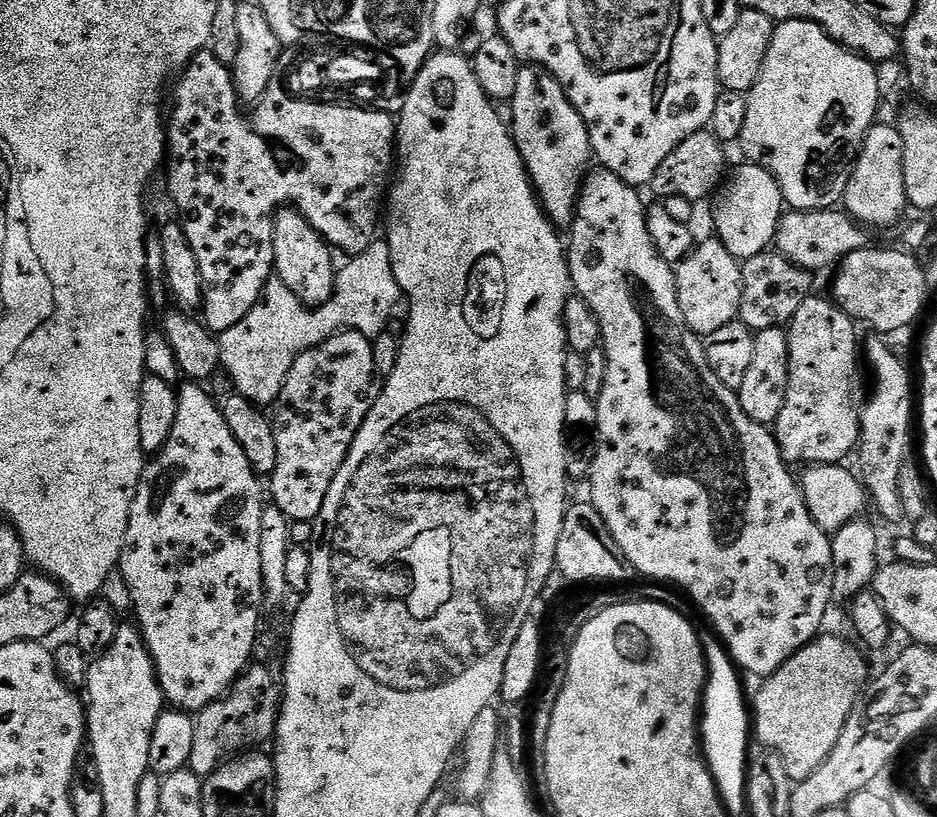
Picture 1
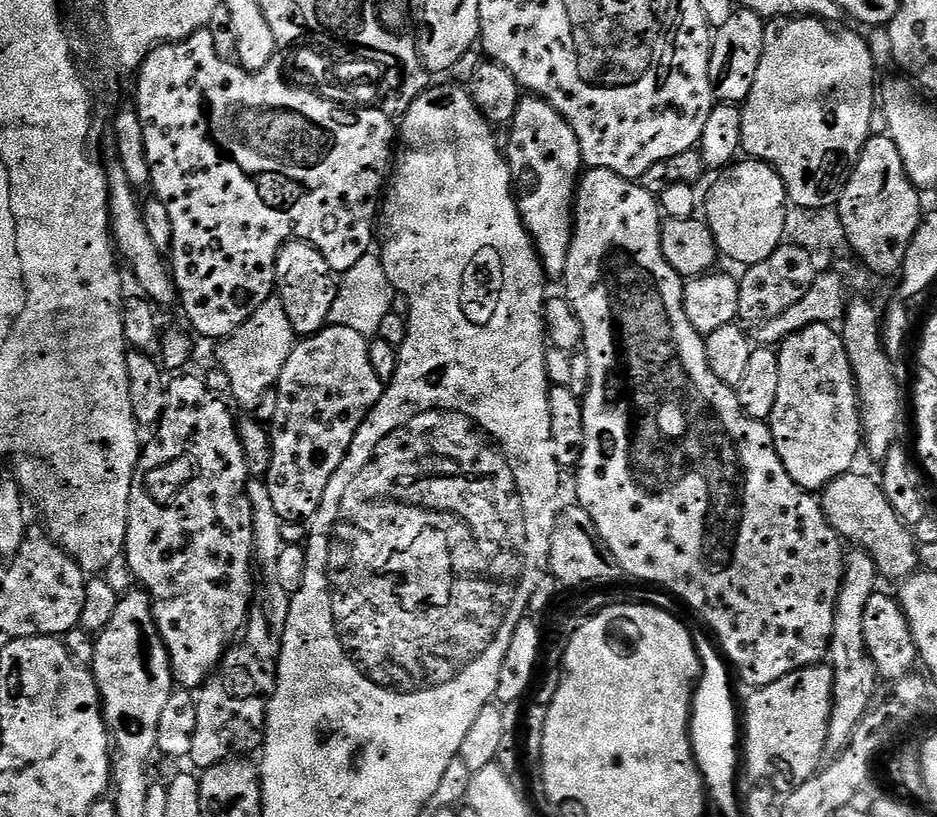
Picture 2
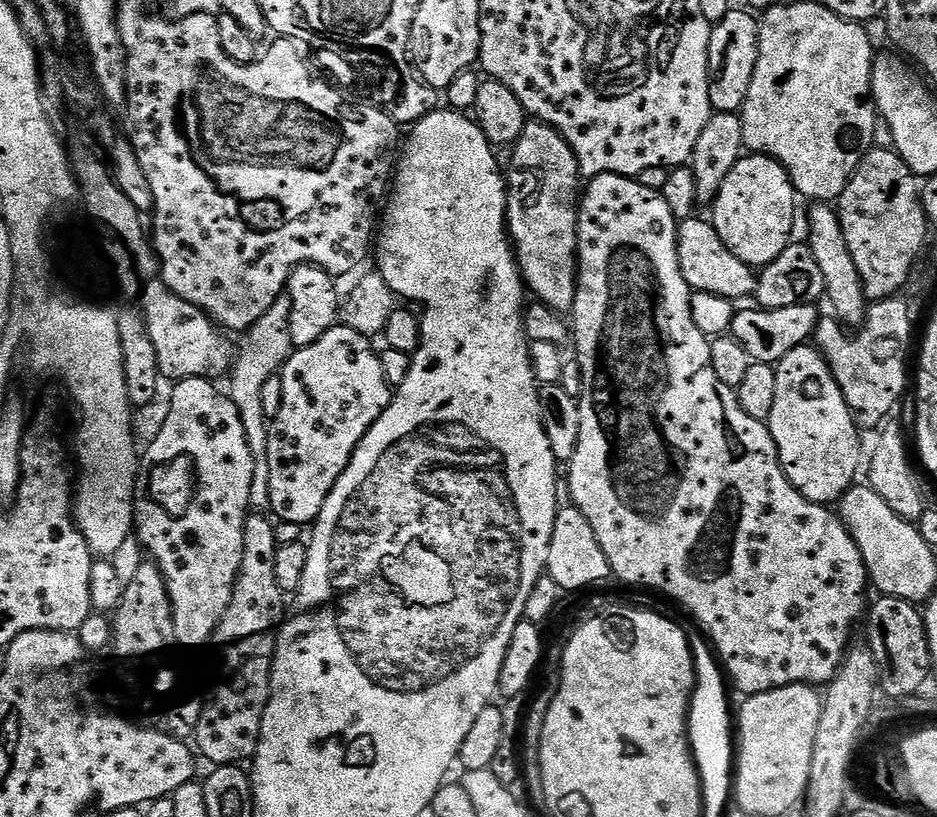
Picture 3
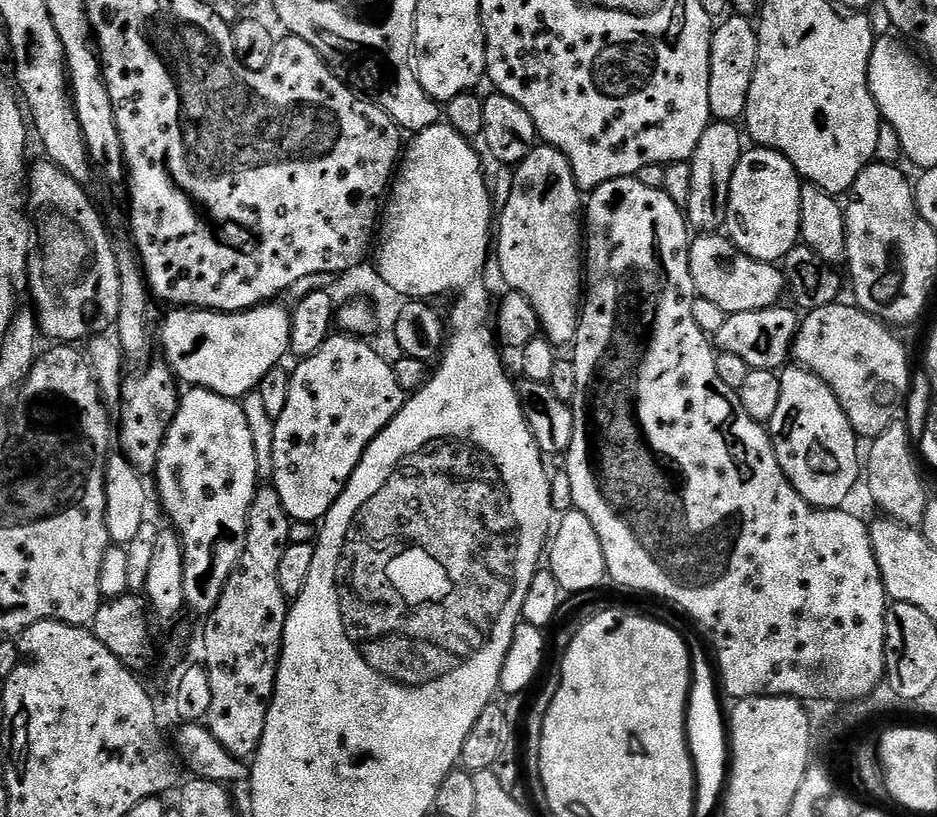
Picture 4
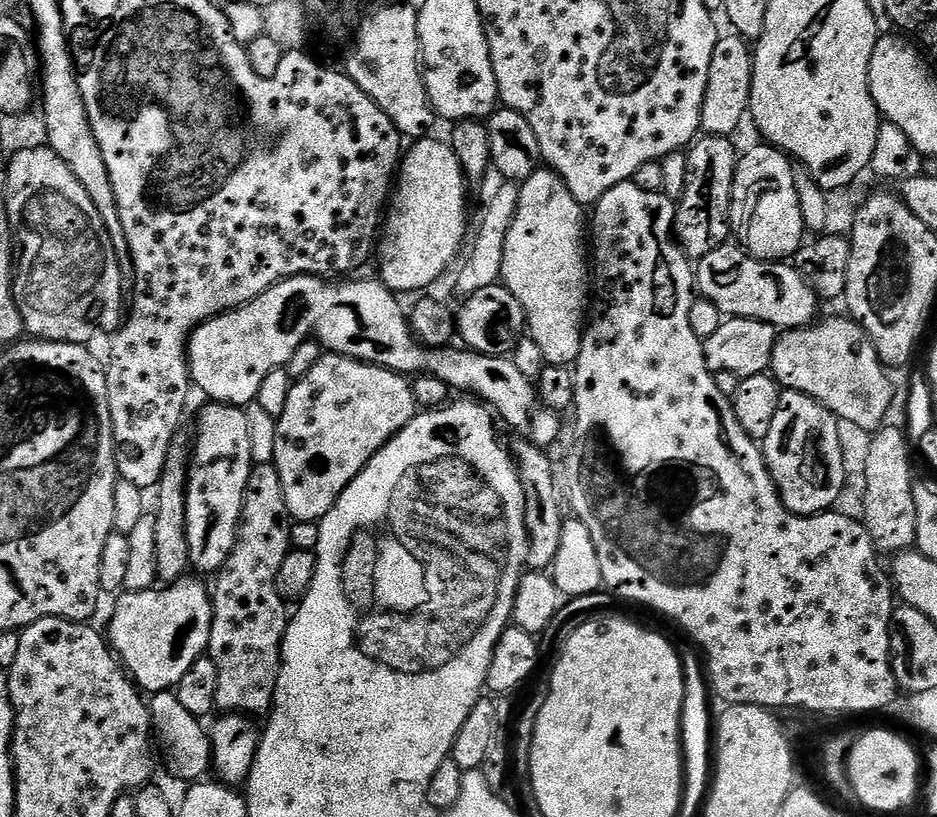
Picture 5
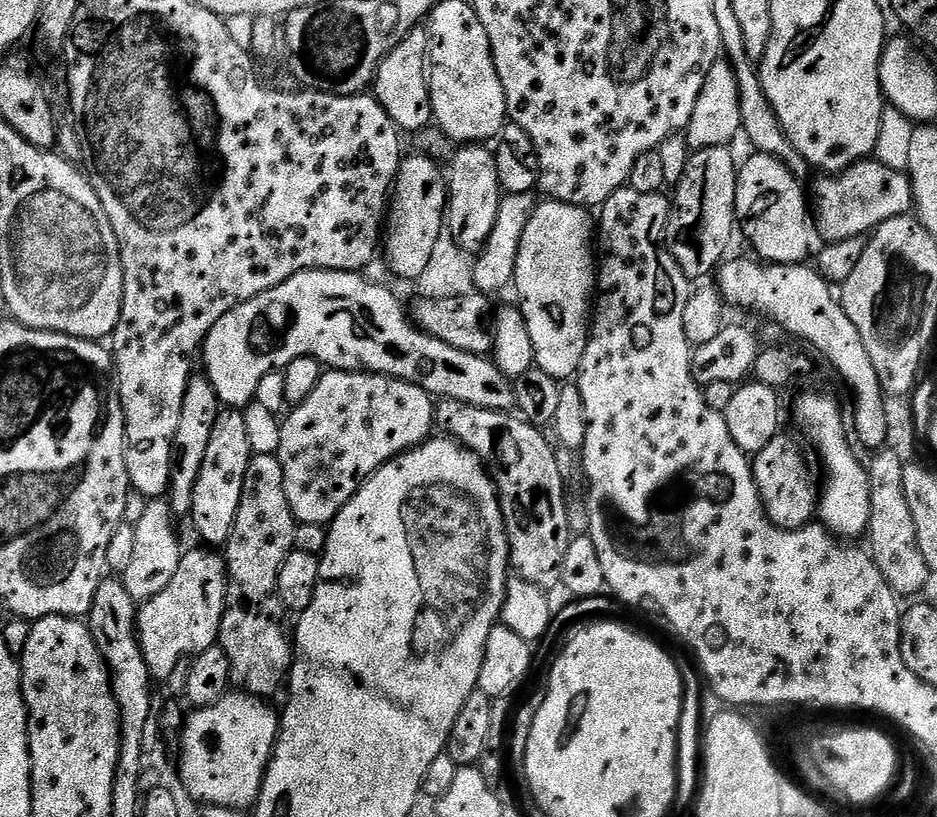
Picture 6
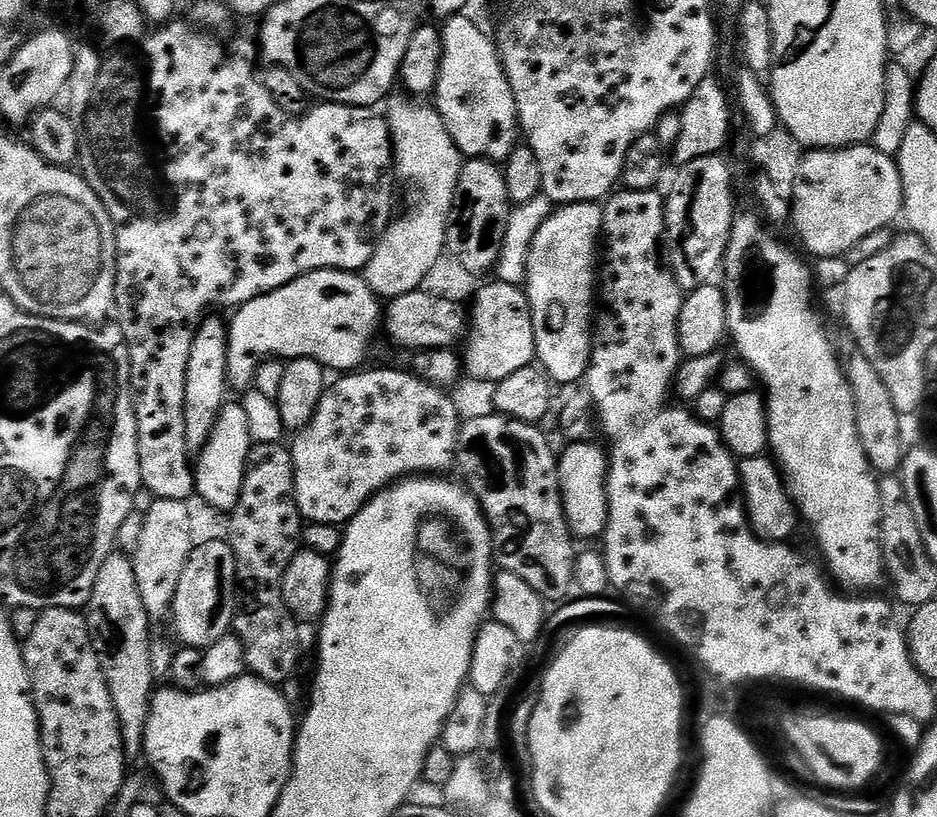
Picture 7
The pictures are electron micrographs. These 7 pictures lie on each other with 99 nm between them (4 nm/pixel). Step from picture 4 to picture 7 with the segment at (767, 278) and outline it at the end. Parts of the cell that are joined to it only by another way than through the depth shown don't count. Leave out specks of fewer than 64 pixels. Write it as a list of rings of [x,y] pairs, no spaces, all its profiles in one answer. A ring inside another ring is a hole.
[[[852,350],[847,357],[843,357],[844,373],[854,398],[854,418],[858,426],[858,438],[862,442],[862,450],[866,450],[866,458],[870,462],[872,471],[877,474],[896,474],[904,463],[906,449],[902,444],[901,414],[894,410],[894,401],[886,391],[882,378],[878,378],[878,370],[870,366],[870,362],[859,350]]]

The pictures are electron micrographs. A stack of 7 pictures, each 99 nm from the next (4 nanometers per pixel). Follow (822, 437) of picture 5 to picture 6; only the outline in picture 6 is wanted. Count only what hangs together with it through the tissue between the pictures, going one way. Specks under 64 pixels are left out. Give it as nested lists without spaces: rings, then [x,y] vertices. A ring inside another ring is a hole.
[[[781,434],[766,446],[766,450],[755,453],[752,460],[752,473],[758,486],[758,494],[764,503],[764,513],[774,522],[774,526],[786,530],[805,528],[813,523],[818,512],[818,484],[812,481],[808,460],[800,449],[801,441]]]

